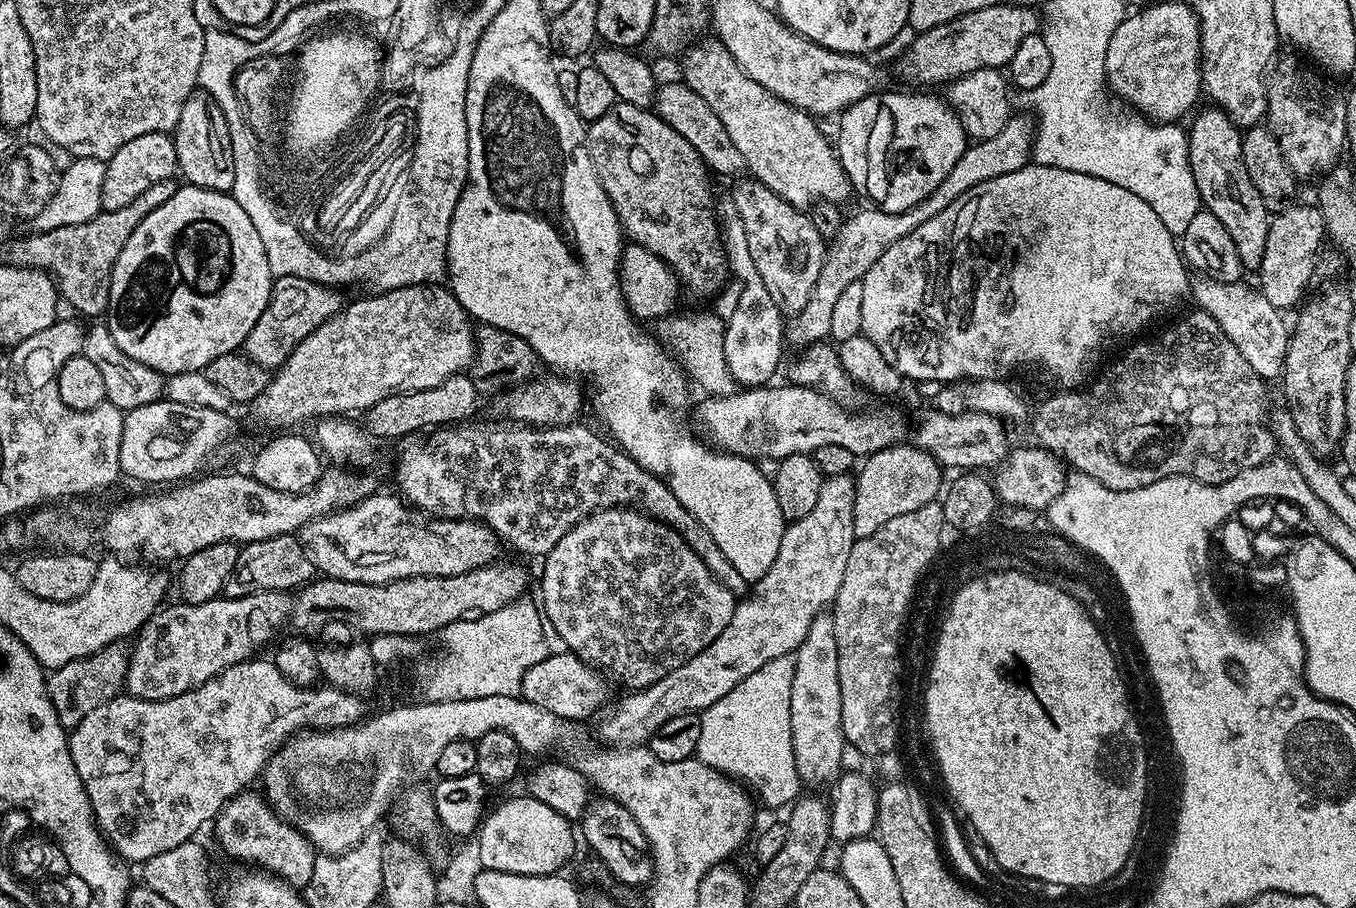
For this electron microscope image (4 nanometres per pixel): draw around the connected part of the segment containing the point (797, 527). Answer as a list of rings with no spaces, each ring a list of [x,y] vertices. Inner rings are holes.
[[[848,474],[825,477],[818,502],[814,502],[814,510],[806,514],[806,518],[791,521],[782,534],[782,546],[778,546],[778,554],[770,570],[762,574],[762,578],[751,585],[750,591],[736,605],[730,622],[726,622],[726,630],[706,646],[694,658],[690,658],[678,670],[670,670],[666,678],[658,678],[649,688],[629,691],[616,705],[603,713],[604,721],[600,724],[599,739],[605,745],[614,748],[638,748],[647,745],[652,735],[662,726],[662,722],[670,722],[670,718],[678,718],[691,712],[703,714],[707,708],[714,706],[718,698],[726,698],[742,678],[754,674],[766,662],[774,662],[774,658],[791,656],[796,647],[810,630],[810,622],[819,612],[825,611],[835,601],[838,586],[842,586],[842,574],[846,574],[846,561],[850,559],[850,550],[858,537],[854,534],[854,494],[855,479]]]

